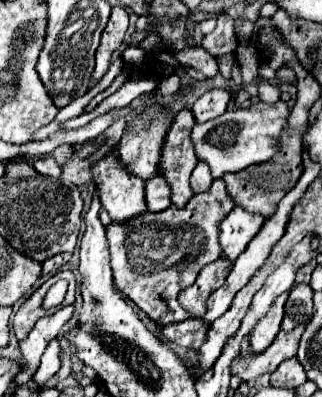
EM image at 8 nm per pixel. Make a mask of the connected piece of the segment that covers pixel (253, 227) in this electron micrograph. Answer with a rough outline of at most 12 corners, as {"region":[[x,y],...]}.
{"region":[[234,206],[220,222],[222,258],[230,264],[260,232],[264,218]]}

